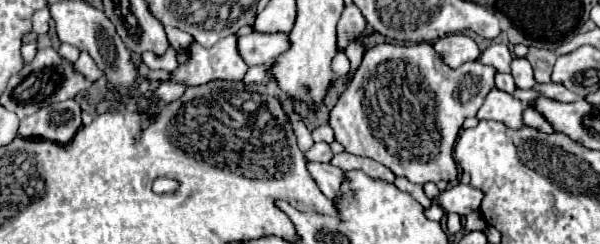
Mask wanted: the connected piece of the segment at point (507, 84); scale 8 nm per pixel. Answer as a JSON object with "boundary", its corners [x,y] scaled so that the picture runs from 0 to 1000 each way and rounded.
{"boundary":[[[828,303],[825,320],[825,361],[828,369],[838,369],[838,377],[855,377],[858,369],[858,336],[855,336],[855,311],[852,303]]]}

